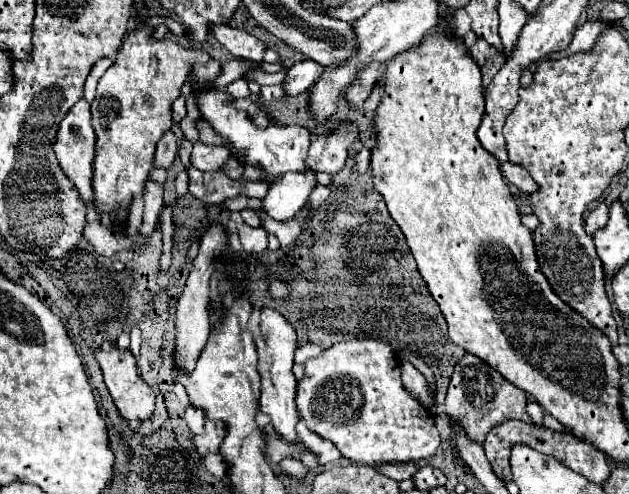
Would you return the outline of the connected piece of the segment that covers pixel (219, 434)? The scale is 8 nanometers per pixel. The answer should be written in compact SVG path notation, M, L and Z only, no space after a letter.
M205 420L205 430L197 436L193 436L193 444L195 444L195 450L199 452L199 456L207 456L209 452L219 452L219 446L223 442L223 436L225 436L225 424L219 422L219 420Z

